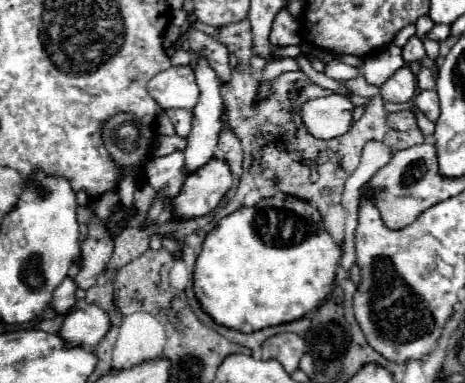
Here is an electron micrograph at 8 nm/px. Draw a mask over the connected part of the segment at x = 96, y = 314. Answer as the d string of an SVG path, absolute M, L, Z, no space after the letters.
M86 304L64 318L58 336L64 340L66 348L76 348L76 346L94 348L108 332L108 328L110 320L106 312L102 312L98 306Z

